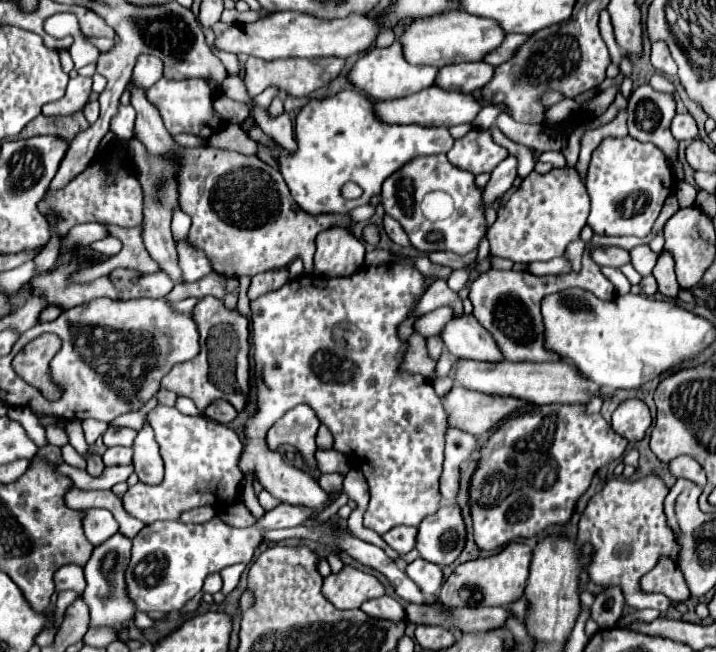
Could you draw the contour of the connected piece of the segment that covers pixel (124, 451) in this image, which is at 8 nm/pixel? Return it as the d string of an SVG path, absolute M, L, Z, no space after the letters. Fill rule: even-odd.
M114 446L114 448L108 448L104 452L104 464L106 466L116 466L116 464L130 464L132 462L132 448L126 448L126 446Z

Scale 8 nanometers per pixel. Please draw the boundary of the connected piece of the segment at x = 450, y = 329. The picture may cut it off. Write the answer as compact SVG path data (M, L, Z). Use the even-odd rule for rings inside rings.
M462 314L452 318L440 332L444 348L454 358L470 358L470 360L502 360L500 348L496 346L490 332L486 332L480 322L472 314Z

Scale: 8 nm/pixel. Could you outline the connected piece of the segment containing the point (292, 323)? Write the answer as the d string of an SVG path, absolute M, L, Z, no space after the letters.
M382 264L382 266L364 266L358 272L354 272L354 276L348 278L326 278L326 276L302 276L296 280L290 280L288 284L284 284L280 290L268 292L260 298L256 298L254 302L250 302L250 310L252 310L252 362L254 362L254 384L258 388L256 392L256 410L248 416L248 420L244 422L244 452L242 452L242 460L238 464L238 468L242 468L242 476L252 476L254 480L258 480L266 490L272 492L272 496L276 496L282 502L288 504L302 504L302 506L310 506L316 508L316 512L322 512L328 506L328 496L326 492L316 484L316 478L310 472L304 472L296 466L292 466L290 462L286 462L286 458L278 452L278 450L270 450L266 444L266 432L270 430L270 426L282 418L290 408L294 408L296 404L308 404L318 420L328 426L328 430L334 436L334 446L336 450L340 450L342 454L346 454L354 466L364 472L368 488L370 488L370 502L368 508L364 512L364 526L378 532L380 536L384 532L388 532L394 526L418 526L426 516L434 514L440 508L440 490L438 490L438 476L440 476L440 468L442 468L442 456L444 456L444 434L448 430L446 424L446 412L442 406L442 400L436 396L432 384L424 378L424 376L410 376L406 372L398 372L398 366L402 362L402 356L406 352L406 344L402 344L398 340L396 328L398 324L406 318L410 304L414 302L414 298L418 298L422 294L422 274L416 268L410 266L400 266L400 264Z

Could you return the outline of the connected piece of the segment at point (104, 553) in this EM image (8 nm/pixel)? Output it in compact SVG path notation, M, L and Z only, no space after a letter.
M116 532L104 544L94 548L88 564L84 566L88 582L84 590L84 600L90 608L92 626L122 626L128 624L128 620L134 616L134 604L130 604L126 596L126 582L124 582L124 570L126 570L126 560L130 560L130 548L132 542L120 532Z

